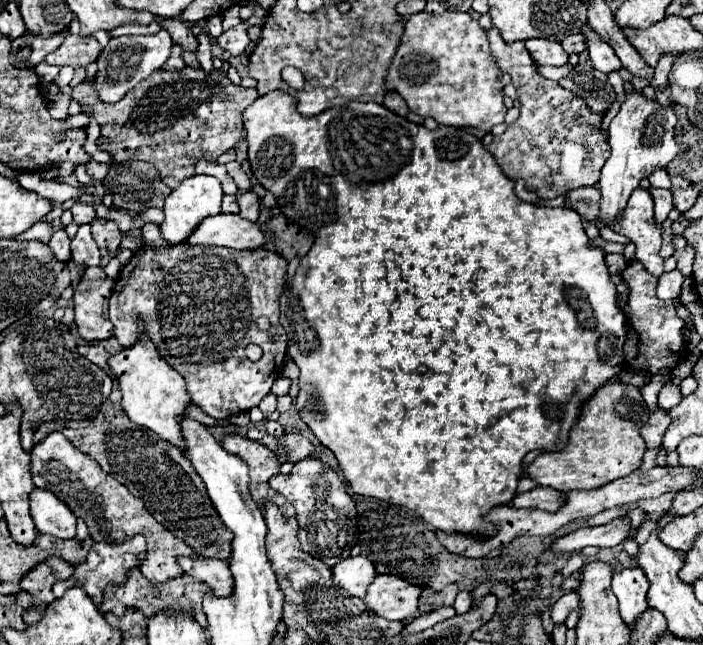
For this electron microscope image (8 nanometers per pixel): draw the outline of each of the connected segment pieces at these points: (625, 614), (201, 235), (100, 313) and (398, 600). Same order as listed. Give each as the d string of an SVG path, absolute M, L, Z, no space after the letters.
M639 567L623 569L613 577L613 593L619 599L621 617L629 629L635 629L635 621L647 611L647 589L649 581Z
M215 215L201 221L199 229L185 241L189 245L219 245L229 249L257 249L267 243L265 231L239 215Z
M89 267L75 289L75 323L77 333L85 341L113 337L113 325L107 317L107 303L113 283L115 281L109 279L101 267Z
M377 575L369 585L365 605L389 621L405 621L417 611L421 589L397 575Z

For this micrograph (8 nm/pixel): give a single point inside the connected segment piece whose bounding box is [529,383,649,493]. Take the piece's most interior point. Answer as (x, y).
(605, 444)

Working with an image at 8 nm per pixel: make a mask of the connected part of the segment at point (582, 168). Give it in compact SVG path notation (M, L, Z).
M495 27L487 31L487 37L491 43L491 53L495 53L499 67L511 75L513 85L517 87L519 101L521 101L519 119L515 123L511 123L507 127L507 131L503 135L495 137L493 143L489 145L489 153L493 153L501 171L513 181L525 179L527 189L535 191L541 199L555 199L555 197L567 195L573 189L595 185L599 181L601 167L605 165L607 153L609 153L607 133L601 127L603 117L599 117L597 113L591 113L591 109L587 109L587 105L583 105L581 97L575 97L575 93L563 89L557 81L549 81L549 79L537 75L537 67L531 61L531 55L527 53L527 49L523 47L521 41L517 41L515 45L507 45L499 37L499 31Z

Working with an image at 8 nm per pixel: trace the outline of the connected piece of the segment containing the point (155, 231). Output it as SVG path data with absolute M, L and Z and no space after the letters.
M147 223L147 225L141 229L141 233L143 233L143 243L149 245L149 247L159 249L159 247L165 247L165 245L167 245L167 241L161 237L159 227L153 225L153 223Z

